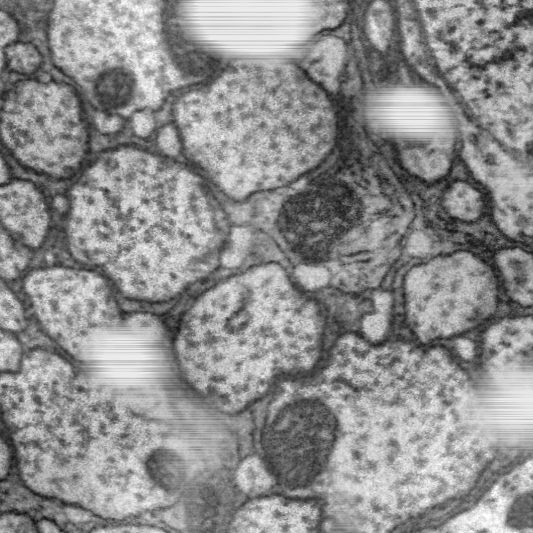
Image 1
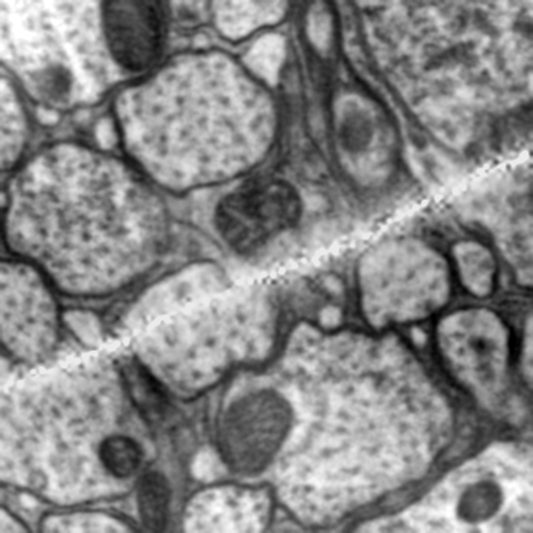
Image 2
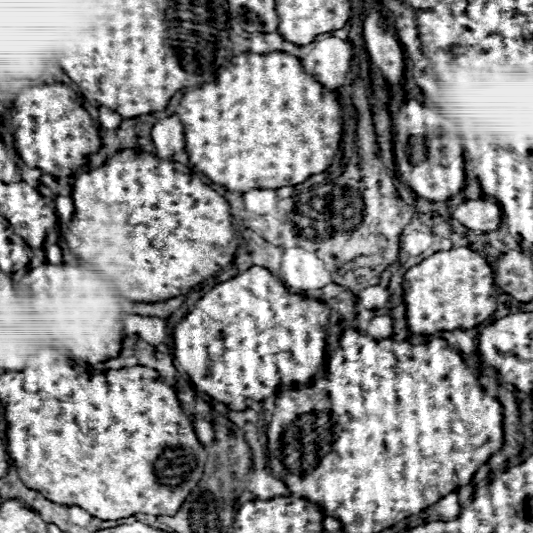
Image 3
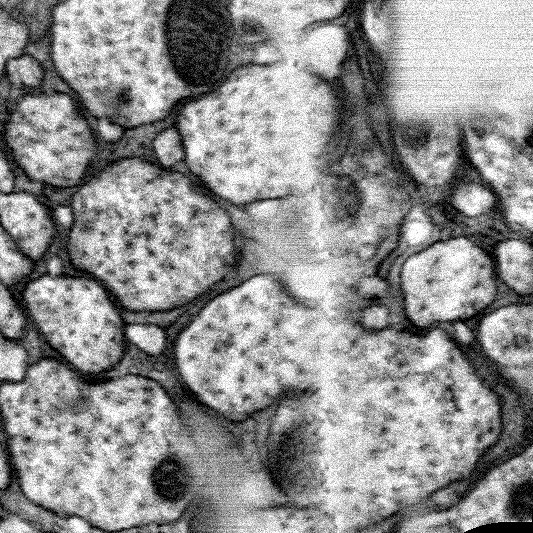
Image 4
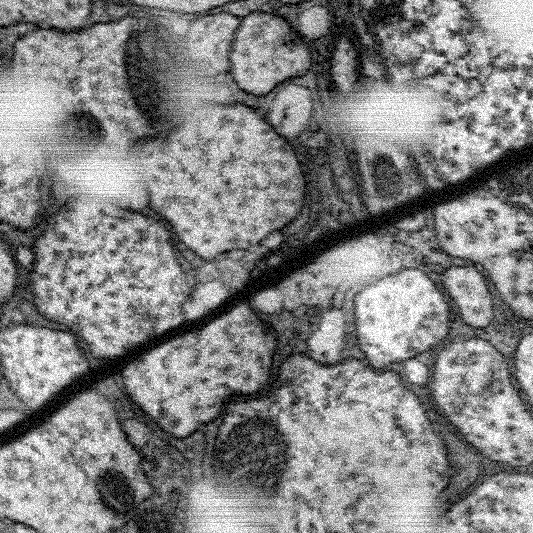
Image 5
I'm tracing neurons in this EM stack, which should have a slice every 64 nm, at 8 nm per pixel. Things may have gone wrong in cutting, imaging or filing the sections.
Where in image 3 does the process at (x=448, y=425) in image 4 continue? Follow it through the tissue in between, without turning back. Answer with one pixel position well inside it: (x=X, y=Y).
(x=391, y=427)

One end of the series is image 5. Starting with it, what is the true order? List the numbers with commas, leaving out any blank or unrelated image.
5, 1, 2, 4, 3

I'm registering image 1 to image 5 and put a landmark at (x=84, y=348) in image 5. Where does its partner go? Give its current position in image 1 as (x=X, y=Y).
(x=113, y=287)

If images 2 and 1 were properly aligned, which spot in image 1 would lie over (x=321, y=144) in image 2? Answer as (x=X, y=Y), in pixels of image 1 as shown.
(x=383, y=146)

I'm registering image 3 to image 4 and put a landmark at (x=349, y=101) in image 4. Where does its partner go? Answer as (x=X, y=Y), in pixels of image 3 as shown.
(x=351, y=111)

